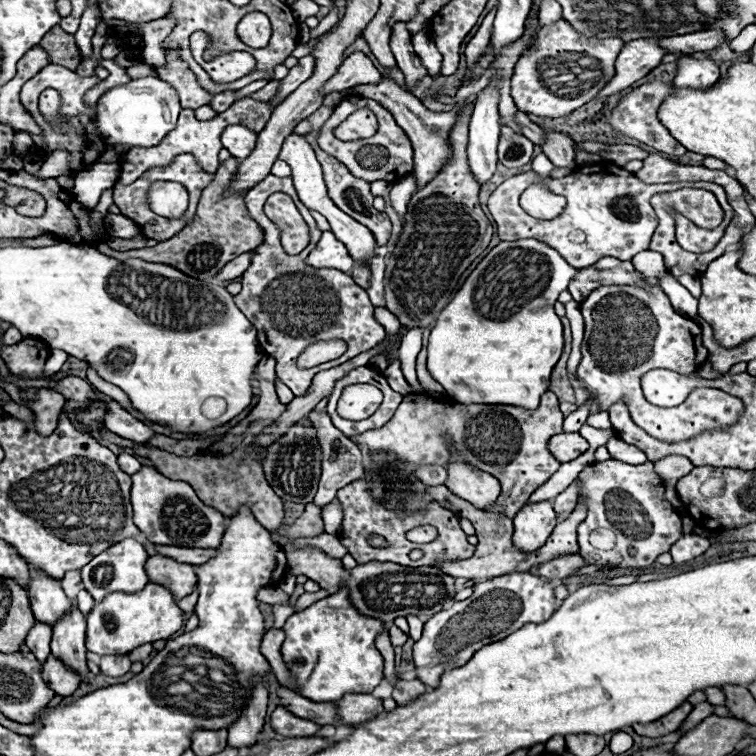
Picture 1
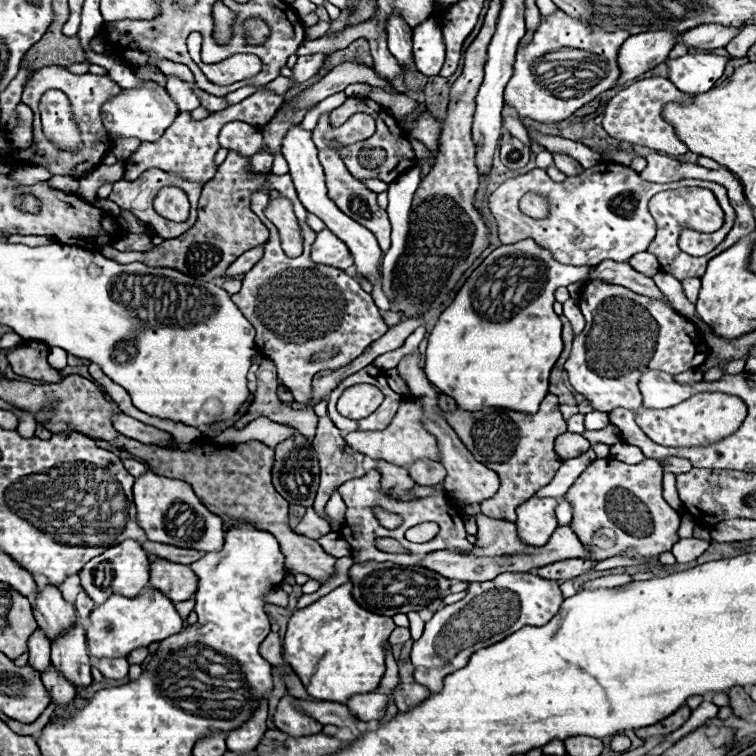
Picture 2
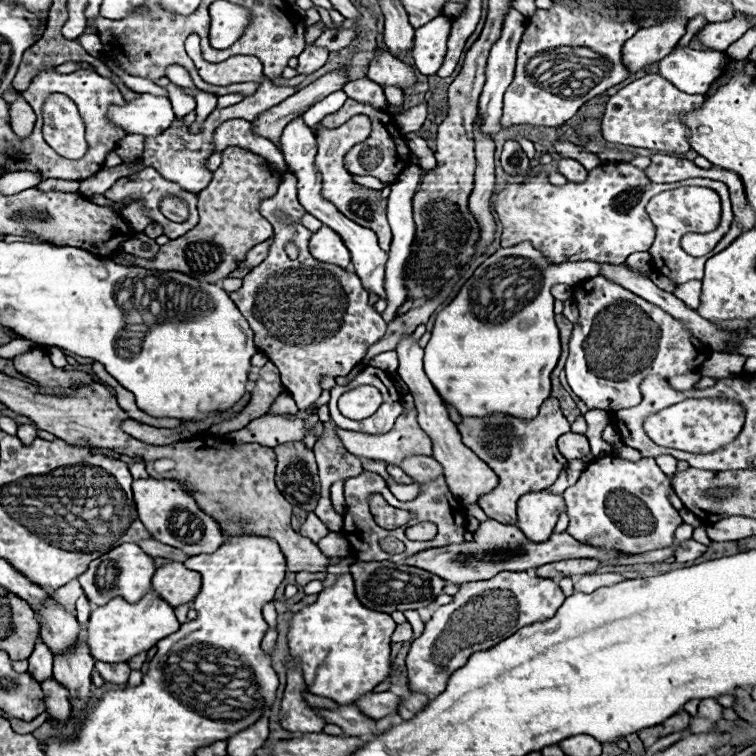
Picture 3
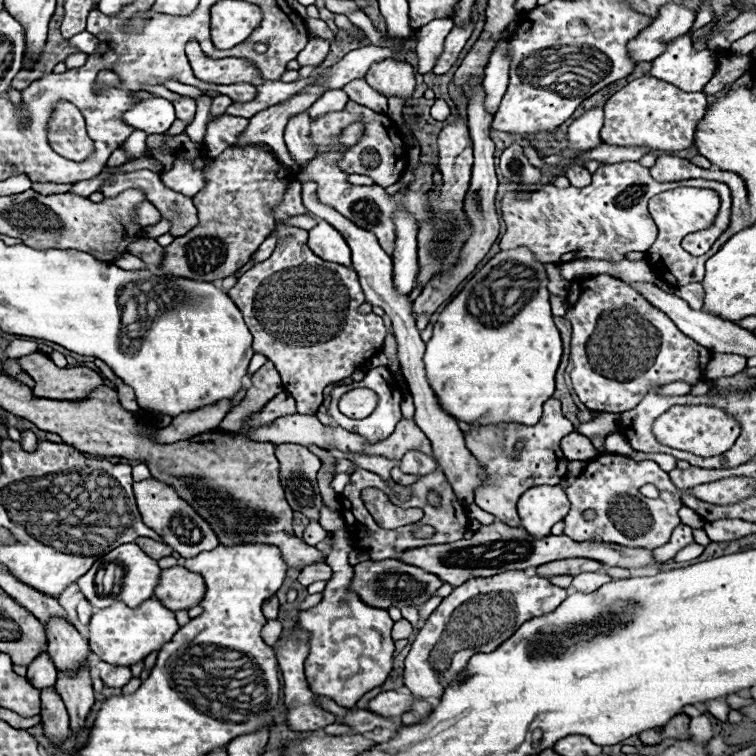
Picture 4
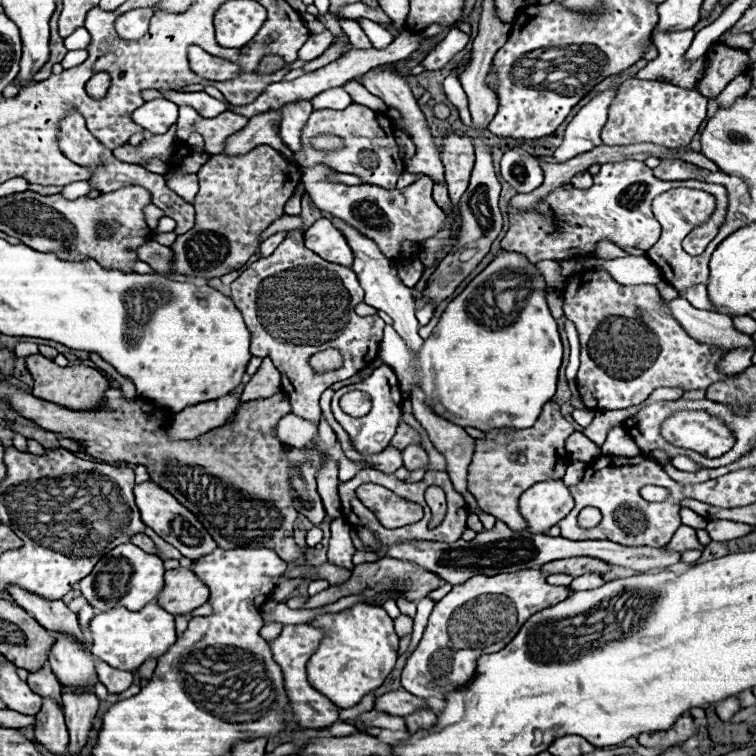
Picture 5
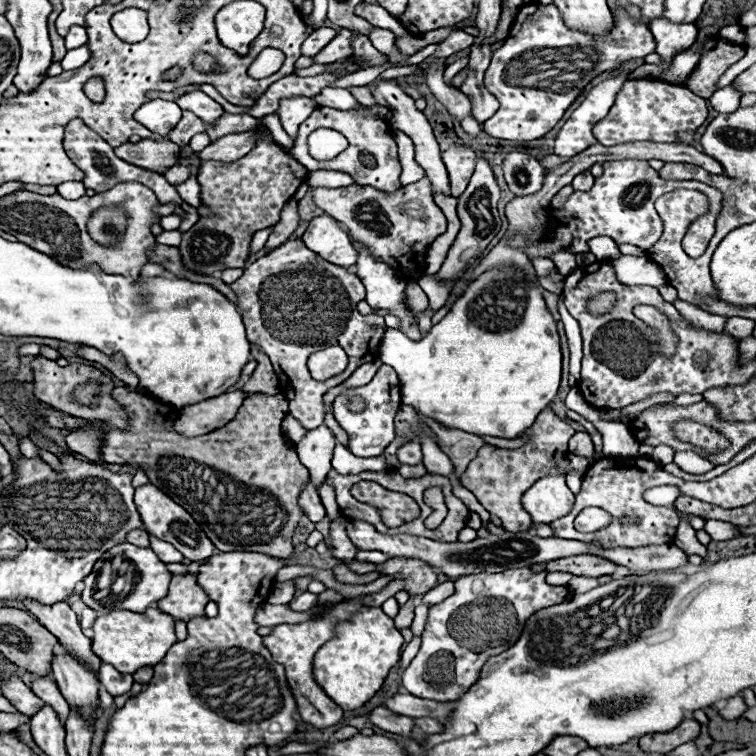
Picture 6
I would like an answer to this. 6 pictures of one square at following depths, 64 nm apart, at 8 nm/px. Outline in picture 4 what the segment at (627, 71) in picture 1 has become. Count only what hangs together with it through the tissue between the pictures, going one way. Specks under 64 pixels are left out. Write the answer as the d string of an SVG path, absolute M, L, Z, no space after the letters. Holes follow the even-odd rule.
M666 4L660 10L660 16L644 28L634 40L628 42L628 54L630 58L640 64L640 62L652 62L656 60L666 48L668 42L676 40L676 36L686 34L692 28L696 12L684 6L676 4Z

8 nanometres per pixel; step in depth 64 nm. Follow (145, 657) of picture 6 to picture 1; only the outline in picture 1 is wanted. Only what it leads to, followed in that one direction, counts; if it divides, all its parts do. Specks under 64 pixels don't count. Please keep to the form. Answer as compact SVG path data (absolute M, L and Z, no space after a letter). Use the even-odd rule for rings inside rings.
M148 582L146 588L140 592L134 594L112 592L102 602L94 604L94 608L88 614L86 648L100 656L128 654L142 644L170 638L182 626L184 626L184 612L178 608L172 592L160 584Z

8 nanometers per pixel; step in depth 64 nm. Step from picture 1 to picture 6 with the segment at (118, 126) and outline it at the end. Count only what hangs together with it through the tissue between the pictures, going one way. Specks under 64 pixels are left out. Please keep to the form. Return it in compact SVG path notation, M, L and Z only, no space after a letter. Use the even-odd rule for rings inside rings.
M150 100L144 106L140 106L134 112L134 120L144 124L150 132L166 136L180 120L182 110L178 108L176 102L168 102L168 100Z

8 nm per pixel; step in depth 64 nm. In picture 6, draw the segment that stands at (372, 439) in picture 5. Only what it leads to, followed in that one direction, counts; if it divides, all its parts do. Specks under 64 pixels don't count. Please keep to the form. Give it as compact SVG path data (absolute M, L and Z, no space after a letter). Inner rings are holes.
M386 364L380 366L380 370L376 372L376 376L366 384L366 386L358 386L358 388L348 388L344 392L340 392L334 402L334 418L336 422L346 430L348 434L348 446L352 450L352 454L360 456L360 458L372 458L372 456L380 456L384 452L384 448L394 440L394 416L400 410L400 384L398 384L398 376L394 372L394 368L388 368ZM352 394L360 394L364 396L368 408L360 414L348 412L346 404L348 404L348 396Z

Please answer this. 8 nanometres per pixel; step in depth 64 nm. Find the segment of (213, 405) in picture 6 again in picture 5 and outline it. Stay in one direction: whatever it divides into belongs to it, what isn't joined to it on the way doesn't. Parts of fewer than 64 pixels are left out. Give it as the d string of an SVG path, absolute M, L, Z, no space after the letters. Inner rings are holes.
M232 394L196 406L188 406L172 418L168 436L172 440L192 440L200 434L206 434L216 426L224 426L224 422L236 410L236 406L238 398Z

